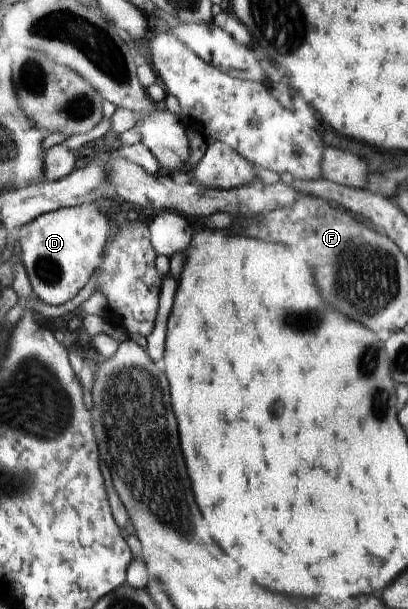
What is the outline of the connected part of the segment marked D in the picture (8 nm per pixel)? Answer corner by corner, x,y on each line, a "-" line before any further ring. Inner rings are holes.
95,204
75,205
63,207
52,213
43,213
29,225
25,225
16,233
19,246
21,246
21,256
23,264
31,283
34,295
38,300
55,306
65,303
65,300
77,296
77,292
89,282
93,272
97,270
101,262
101,252
108,240
109,223

